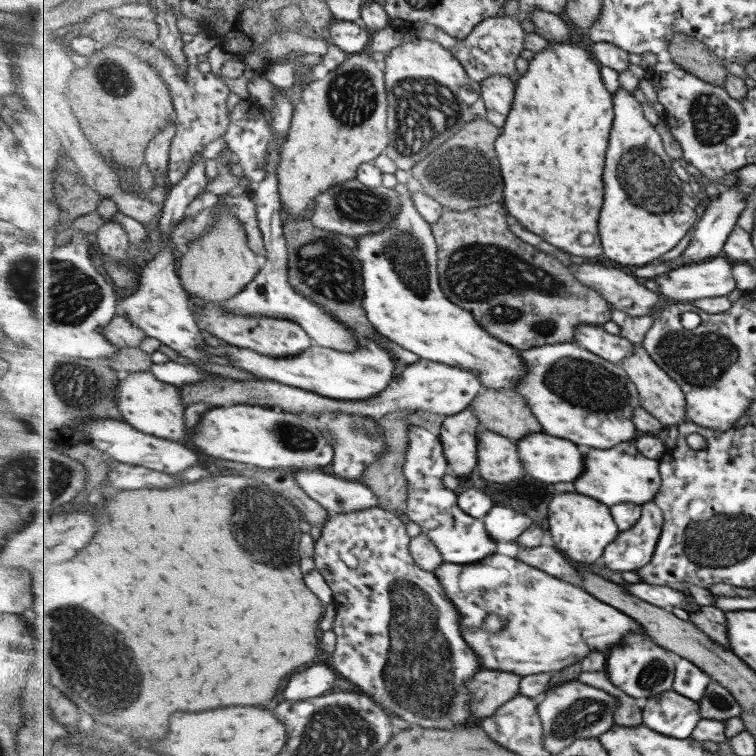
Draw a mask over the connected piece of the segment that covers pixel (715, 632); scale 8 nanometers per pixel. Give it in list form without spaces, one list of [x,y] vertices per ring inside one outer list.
[[[715,605],[703,606],[699,612],[689,612],[690,621],[696,624],[705,634],[709,635],[716,643],[732,650],[727,630],[728,618],[724,610]]]

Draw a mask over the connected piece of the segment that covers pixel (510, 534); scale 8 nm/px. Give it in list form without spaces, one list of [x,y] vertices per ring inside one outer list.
[[[497,504],[488,512],[488,517],[483,522],[497,542],[515,542],[534,524],[529,516]]]

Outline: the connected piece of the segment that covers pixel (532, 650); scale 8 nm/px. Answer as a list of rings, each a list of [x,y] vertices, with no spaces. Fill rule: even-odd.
[[[495,553],[473,564],[456,565],[447,562],[439,566],[434,573],[440,578],[446,594],[461,614],[459,619],[461,634],[480,656],[481,663],[487,670],[502,670],[523,677],[563,670],[575,664],[577,660],[585,658],[589,652],[593,652],[593,648],[605,652],[621,644],[621,640],[631,632],[646,634],[646,630],[631,616],[597,600],[587,590],[563,582],[515,557]],[[489,616],[497,616],[499,622],[503,622],[503,628],[499,632],[483,630],[485,620]]]

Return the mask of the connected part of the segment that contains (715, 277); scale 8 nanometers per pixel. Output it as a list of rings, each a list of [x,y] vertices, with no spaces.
[[[725,256],[713,257],[699,264],[675,265],[667,273],[656,275],[653,279],[661,294],[675,301],[727,296],[737,288],[733,278],[734,262]]]

